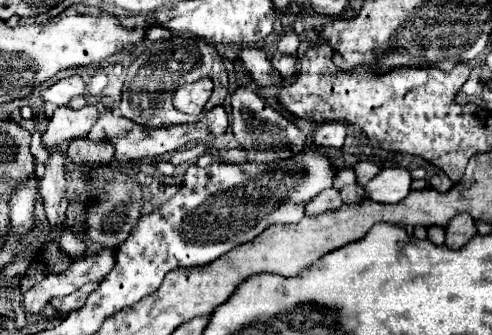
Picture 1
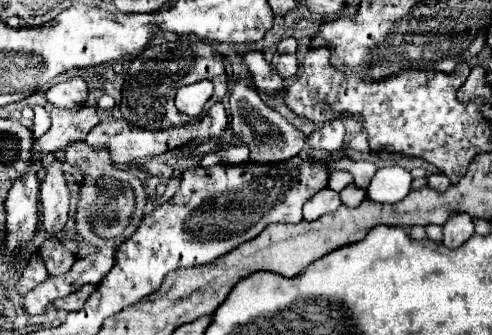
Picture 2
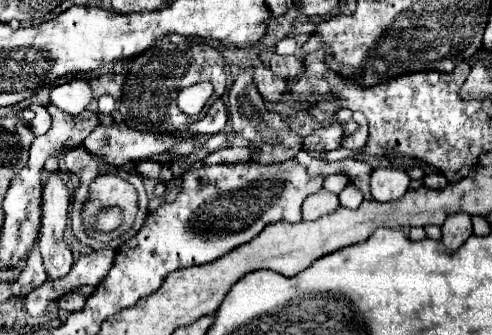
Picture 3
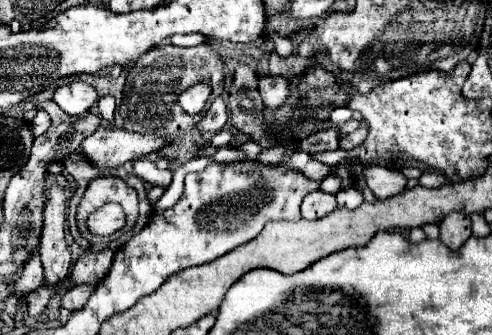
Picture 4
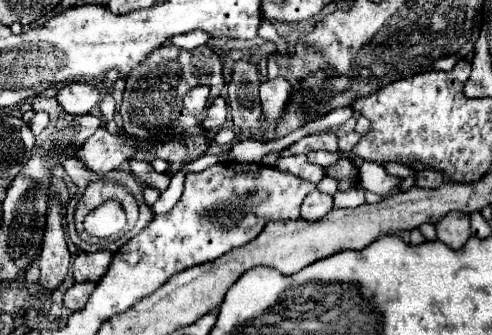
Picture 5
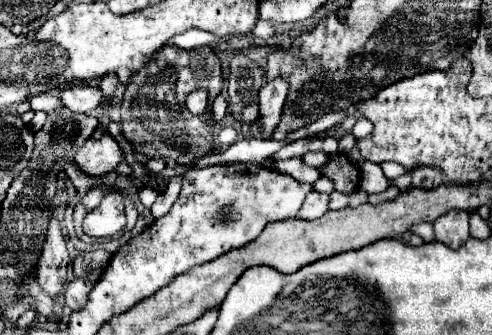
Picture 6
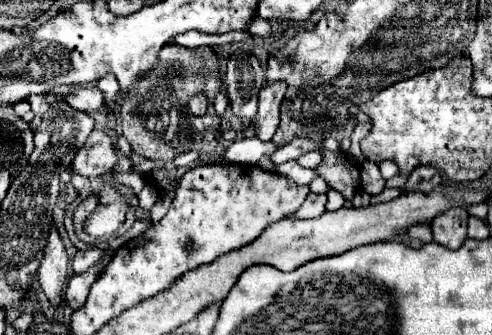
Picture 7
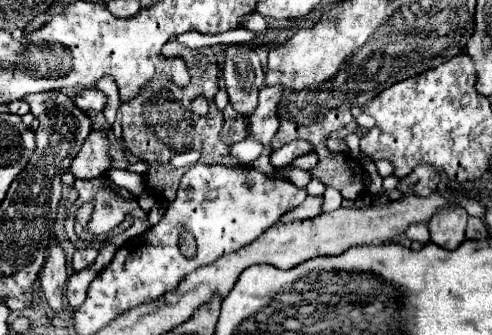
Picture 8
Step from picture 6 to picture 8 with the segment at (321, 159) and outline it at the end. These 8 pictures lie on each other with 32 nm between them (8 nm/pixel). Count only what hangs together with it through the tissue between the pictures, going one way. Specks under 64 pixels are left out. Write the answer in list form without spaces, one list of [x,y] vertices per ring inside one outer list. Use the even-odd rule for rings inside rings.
[[[314,151],[297,157],[291,162],[293,167],[301,168],[304,170],[309,170],[313,168],[318,162],[318,156]]]

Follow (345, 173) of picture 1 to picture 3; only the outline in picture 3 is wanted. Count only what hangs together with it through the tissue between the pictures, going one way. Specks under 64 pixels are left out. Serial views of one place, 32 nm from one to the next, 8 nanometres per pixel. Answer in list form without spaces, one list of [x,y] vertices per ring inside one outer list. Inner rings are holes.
[[[332,174],[332,176],[326,176],[322,188],[324,188],[324,190],[330,190],[330,192],[334,192],[334,194],[338,194],[338,192],[346,186],[346,182],[350,182],[348,176],[344,176],[344,174]]]

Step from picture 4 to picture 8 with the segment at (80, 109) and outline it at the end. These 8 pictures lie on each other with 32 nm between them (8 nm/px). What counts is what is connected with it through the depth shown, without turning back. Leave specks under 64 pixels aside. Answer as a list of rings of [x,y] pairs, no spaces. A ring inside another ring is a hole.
[[[86,88],[82,90],[76,98],[74,98],[74,104],[82,110],[96,110],[96,112],[102,112],[106,108],[106,94],[96,90],[96,88]]]

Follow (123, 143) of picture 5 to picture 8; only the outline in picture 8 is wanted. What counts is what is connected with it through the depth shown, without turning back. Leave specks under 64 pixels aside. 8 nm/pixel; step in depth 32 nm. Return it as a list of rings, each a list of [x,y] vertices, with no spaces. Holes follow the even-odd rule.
[[[90,132],[84,140],[80,152],[72,160],[70,172],[74,178],[90,180],[102,176],[110,168],[110,152],[108,152],[108,140],[102,132]]]

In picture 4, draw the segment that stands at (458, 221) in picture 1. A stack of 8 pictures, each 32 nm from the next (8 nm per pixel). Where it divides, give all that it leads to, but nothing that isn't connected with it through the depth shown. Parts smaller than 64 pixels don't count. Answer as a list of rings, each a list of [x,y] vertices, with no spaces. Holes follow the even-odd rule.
[[[450,212],[448,216],[444,216],[438,228],[440,228],[440,240],[452,250],[458,250],[472,236],[470,216],[464,212]]]

